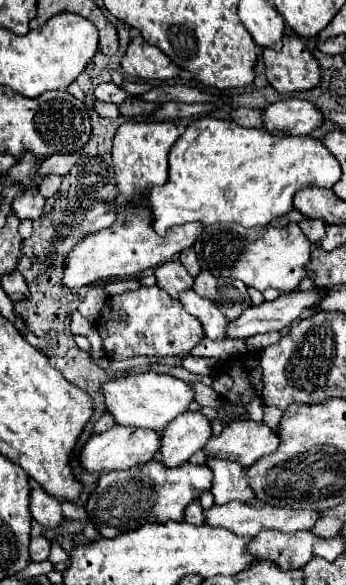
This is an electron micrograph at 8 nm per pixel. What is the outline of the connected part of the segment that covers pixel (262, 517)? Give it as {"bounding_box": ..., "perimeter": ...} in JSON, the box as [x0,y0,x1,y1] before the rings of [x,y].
{"bounding_box":[203,501,319,537],"perimeter":[[[231,501],[225,505],[213,505],[211,509],[203,509],[203,517],[205,517],[205,525],[213,525],[213,527],[225,527],[229,531],[233,531],[235,535],[241,537],[257,537],[259,531],[263,529],[277,529],[281,533],[293,533],[293,531],[301,531],[301,529],[311,529],[317,521],[319,513],[313,511],[293,511],[293,509],[279,509],[279,507],[271,507],[263,501]]]}

